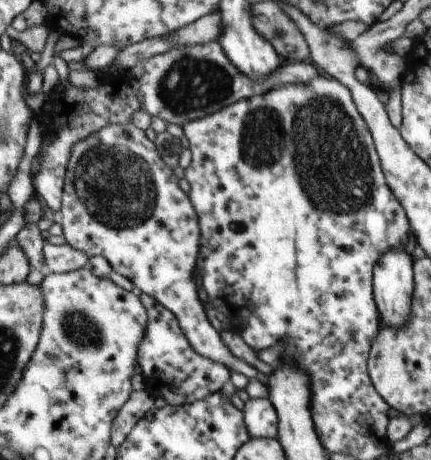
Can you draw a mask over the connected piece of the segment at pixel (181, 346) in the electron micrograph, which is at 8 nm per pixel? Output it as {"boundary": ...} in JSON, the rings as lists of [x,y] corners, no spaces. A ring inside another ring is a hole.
{"boundary":[[[142,293],[139,298],[147,311],[149,321],[146,335],[137,353],[137,362],[145,378],[144,391],[153,398],[164,397],[166,402],[174,407],[191,404],[219,392],[224,383],[230,380],[231,372],[222,364],[199,356],[190,347],[176,316],[170,310],[161,306],[148,294]]]}

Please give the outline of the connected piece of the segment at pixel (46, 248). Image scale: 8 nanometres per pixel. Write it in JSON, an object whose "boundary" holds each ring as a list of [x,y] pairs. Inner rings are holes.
{"boundary":[[[46,242],[43,246],[43,256],[52,273],[68,273],[89,267],[88,256],[67,243],[54,246]]]}

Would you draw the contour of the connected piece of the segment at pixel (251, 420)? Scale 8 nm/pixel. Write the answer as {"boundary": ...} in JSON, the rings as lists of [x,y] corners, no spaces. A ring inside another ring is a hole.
{"boundary":[[[268,397],[249,399],[244,406],[243,420],[251,438],[276,439],[279,423]]]}

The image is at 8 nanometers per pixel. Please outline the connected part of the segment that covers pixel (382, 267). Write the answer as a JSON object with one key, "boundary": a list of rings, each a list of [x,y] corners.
{"boundary":[[[393,247],[386,253],[382,254],[382,257],[375,262],[372,275],[373,275],[373,296],[375,304],[378,308],[381,322],[390,327],[405,327],[405,323],[409,320],[411,312],[411,297],[414,291],[413,282],[413,262],[412,257],[405,252],[404,247]]]}

